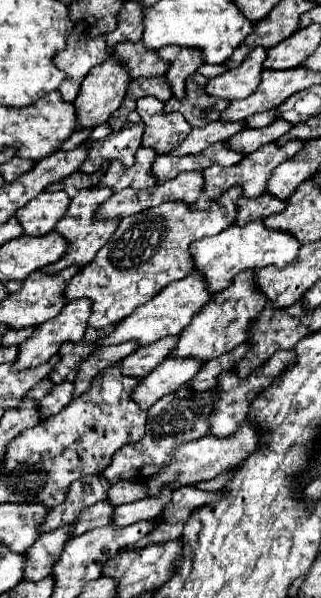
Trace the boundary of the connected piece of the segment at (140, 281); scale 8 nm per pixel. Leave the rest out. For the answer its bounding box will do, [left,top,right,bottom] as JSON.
[65,186,241,328]

